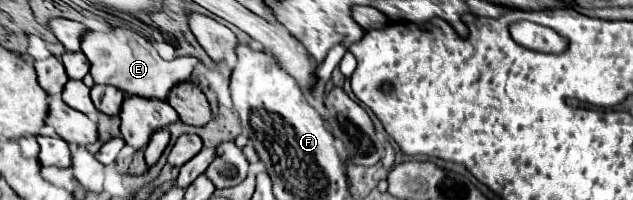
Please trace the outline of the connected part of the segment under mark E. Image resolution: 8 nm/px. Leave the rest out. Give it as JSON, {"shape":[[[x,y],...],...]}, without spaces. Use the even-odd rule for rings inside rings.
{"shape":[[[115,28],[111,32],[87,32],[81,42],[81,50],[91,62],[91,76],[95,84],[111,84],[127,96],[163,98],[163,102],[167,100],[171,86],[193,80],[193,70],[199,64],[195,56],[181,56],[173,62],[165,62],[151,42],[125,28]]]}

